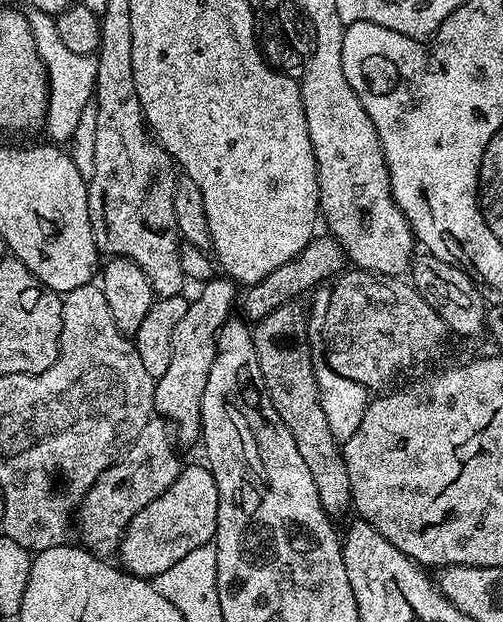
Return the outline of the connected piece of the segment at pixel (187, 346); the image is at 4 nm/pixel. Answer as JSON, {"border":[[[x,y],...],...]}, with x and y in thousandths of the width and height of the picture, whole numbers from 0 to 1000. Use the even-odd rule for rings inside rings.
{"border":[[[425,445],[402,453],[398,461],[392,481],[376,481],[372,503],[364,503],[356,523],[348,523],[348,535],[340,535],[340,588],[324,606],[308,611],[304,625],[304,659],[340,682],[350,711],[360,715],[390,714],[398,707],[404,625],[412,621],[412,600],[419,600],[419,587],[427,587],[431,539],[459,511],[455,498],[463,486],[469,489],[475,481],[473,457],[453,445]]]}

